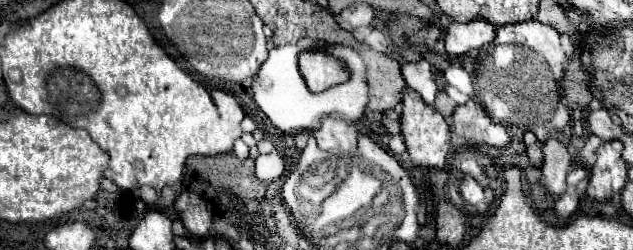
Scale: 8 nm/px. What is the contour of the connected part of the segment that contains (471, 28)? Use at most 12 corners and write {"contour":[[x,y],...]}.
{"contour":[[477,17],[451,23],[445,51],[465,55],[489,45],[495,25]]}

